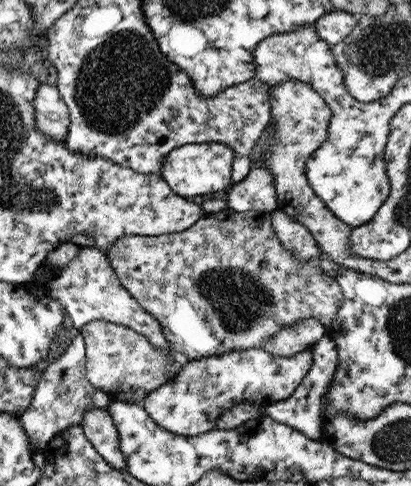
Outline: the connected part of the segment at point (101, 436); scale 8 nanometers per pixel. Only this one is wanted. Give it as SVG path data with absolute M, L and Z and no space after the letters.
M86 408L80 425L93 448L113 468L127 470L128 464L120 449L119 433L107 408Z

